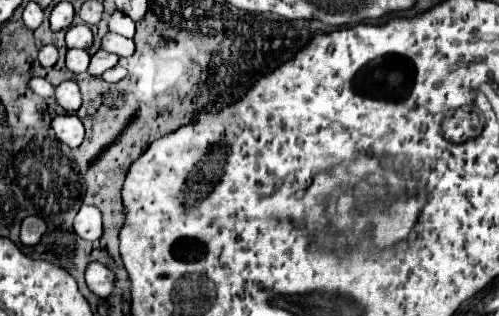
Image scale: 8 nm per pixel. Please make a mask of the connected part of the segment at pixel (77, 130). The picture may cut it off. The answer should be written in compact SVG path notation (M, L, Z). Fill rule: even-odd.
M61 114L51 120L51 130L57 134L57 138L67 144L69 148L77 148L83 142L85 128L83 122L75 114Z

